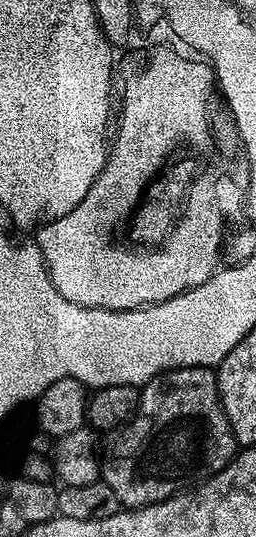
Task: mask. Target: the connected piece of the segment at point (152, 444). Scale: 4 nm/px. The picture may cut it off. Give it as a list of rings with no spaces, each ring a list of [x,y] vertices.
[[[173,368],[149,380],[139,389],[140,405],[127,424],[103,441],[100,474],[114,490],[125,509],[145,508],[179,496],[181,492],[218,474],[236,457],[238,445],[220,401],[216,374],[212,368]]]

